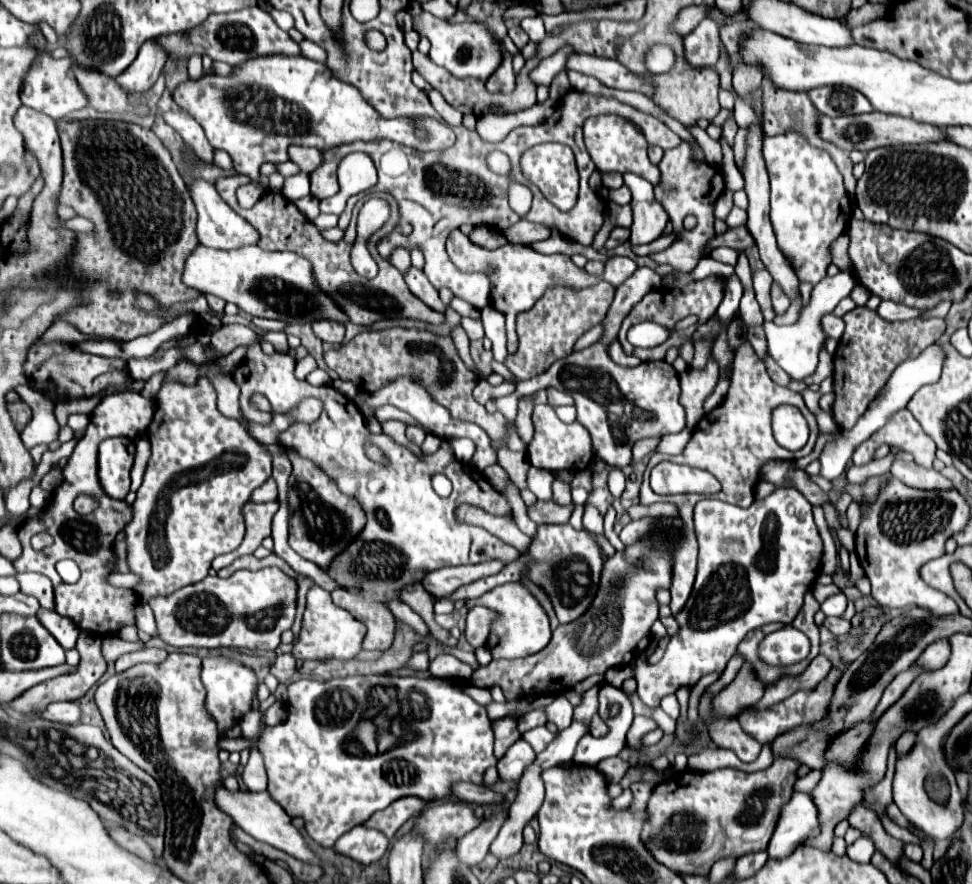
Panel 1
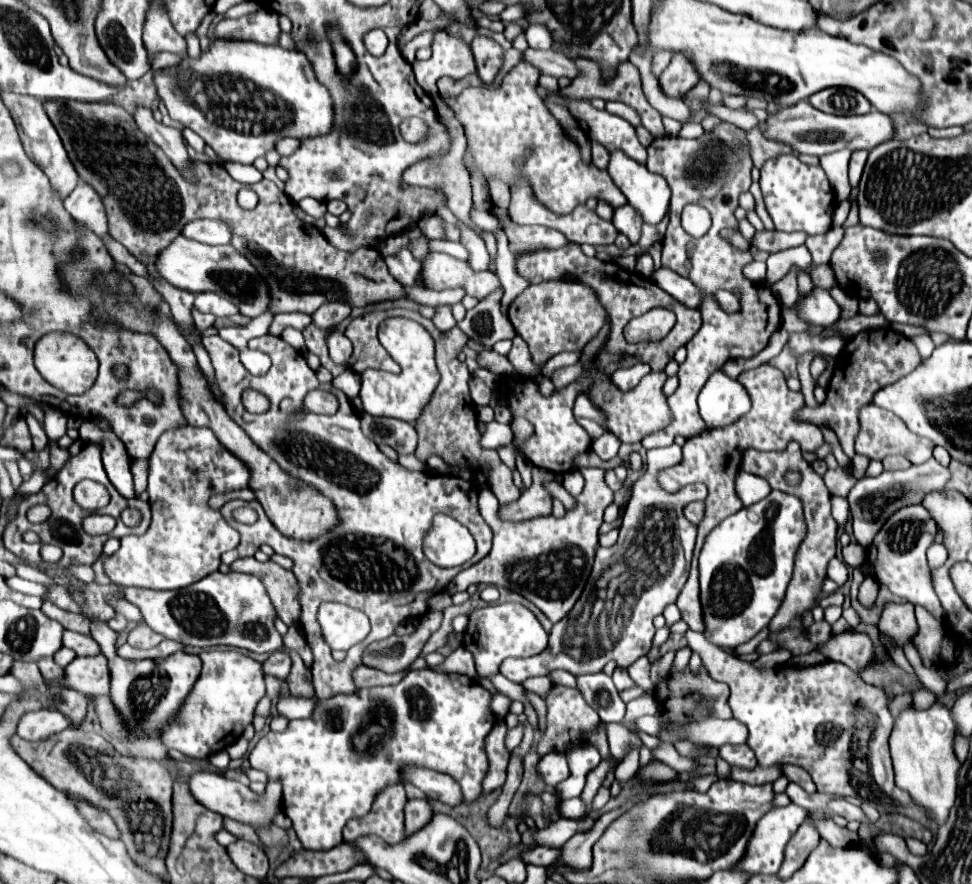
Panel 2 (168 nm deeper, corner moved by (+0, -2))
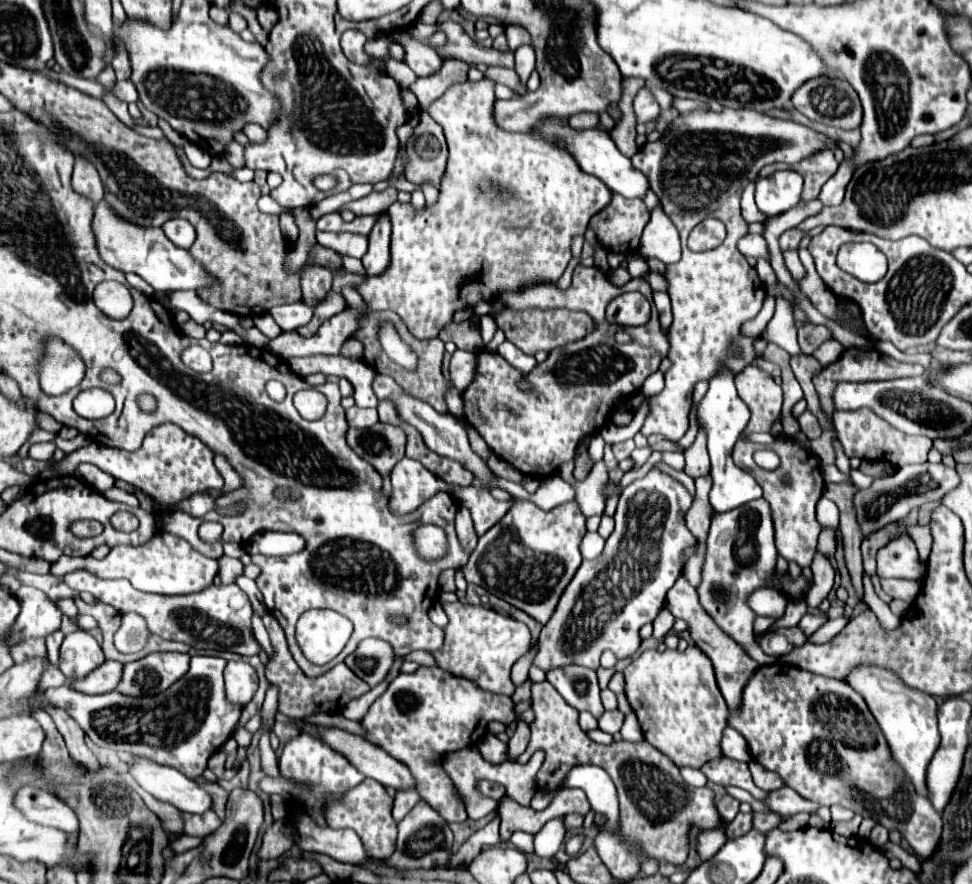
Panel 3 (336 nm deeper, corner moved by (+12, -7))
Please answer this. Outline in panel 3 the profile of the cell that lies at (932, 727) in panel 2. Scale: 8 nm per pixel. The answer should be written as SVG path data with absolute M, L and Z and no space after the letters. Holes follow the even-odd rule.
M862 665L860 669L852 671L852 675L846 677L846 681L866 699L872 715L876 717L888 741L892 761L904 771L904 775L914 785L916 793L922 797L928 797L926 769L940 745L940 731L938 731L938 719L936 719L938 705L934 697L904 685L894 673L880 667L870 667L870 665Z

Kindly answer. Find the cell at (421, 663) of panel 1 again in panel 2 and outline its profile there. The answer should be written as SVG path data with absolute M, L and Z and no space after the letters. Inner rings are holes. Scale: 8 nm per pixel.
M360 664L360 668L356 668L354 674L354 684L356 688L374 688L374 686L390 686L390 684L398 684L402 680L402 672L398 674L386 674L386 672L380 672L376 668L368 668L364 664Z

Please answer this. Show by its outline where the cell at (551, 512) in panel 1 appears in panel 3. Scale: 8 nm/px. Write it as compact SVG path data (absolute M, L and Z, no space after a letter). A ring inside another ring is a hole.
M450 485L454 499L470 509L474 529L478 535L484 535L492 525L496 525L514 505L514 501L498 501L490 495L488 489L476 489L476 487L460 487Z

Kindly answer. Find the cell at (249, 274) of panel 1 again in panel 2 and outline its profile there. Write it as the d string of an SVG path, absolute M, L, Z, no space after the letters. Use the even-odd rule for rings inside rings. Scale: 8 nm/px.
M182 234L168 244L168 248L160 250L154 260L156 272L168 280L172 286L190 290L190 292L216 292L230 302L234 302L240 312L248 318L260 316L268 310L270 294L268 286L262 280L262 276L256 272L256 268L248 262L248 258L240 252L236 252L230 244L228 246L208 246L200 244L196 240L188 240Z

